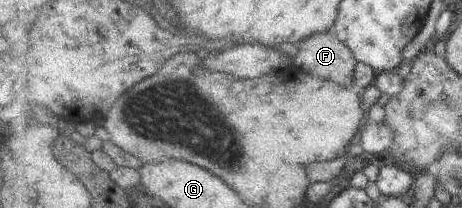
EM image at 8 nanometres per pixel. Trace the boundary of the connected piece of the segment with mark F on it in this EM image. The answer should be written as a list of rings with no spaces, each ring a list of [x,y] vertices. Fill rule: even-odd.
[[[316,34],[300,43],[295,63],[306,73],[345,88],[354,88],[357,59],[342,40],[332,34]]]

